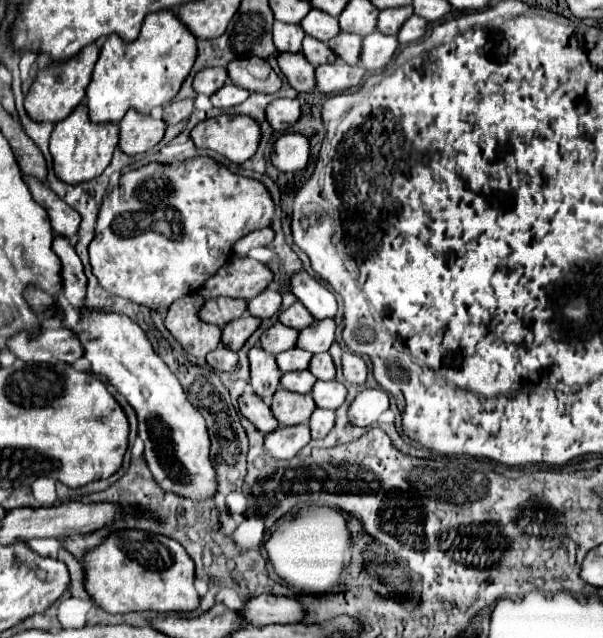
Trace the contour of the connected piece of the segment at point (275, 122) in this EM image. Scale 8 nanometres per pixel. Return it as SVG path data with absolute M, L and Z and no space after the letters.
M278 98L278 100L270 102L268 108L266 108L266 120L274 128L274 132L282 132L282 130L294 126L298 116L300 116L298 100Z

